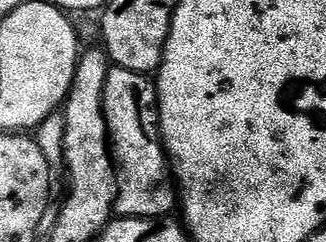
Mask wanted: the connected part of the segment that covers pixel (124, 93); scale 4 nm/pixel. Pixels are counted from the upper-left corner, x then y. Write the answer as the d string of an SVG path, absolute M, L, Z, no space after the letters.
M111 68L104 83L102 110L110 151L114 158L114 175L118 181L114 213L118 217L165 218L176 209L176 193L166 182L168 158L158 127L158 91L145 73Z

